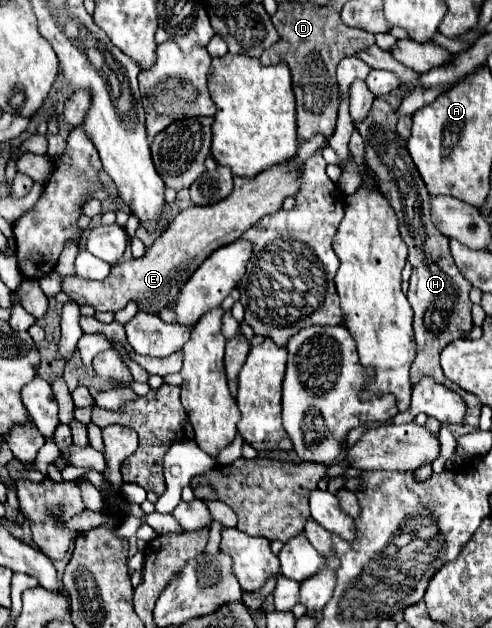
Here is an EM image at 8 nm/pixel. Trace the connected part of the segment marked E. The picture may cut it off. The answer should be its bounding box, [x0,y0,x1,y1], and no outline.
[62,158,300,314]

